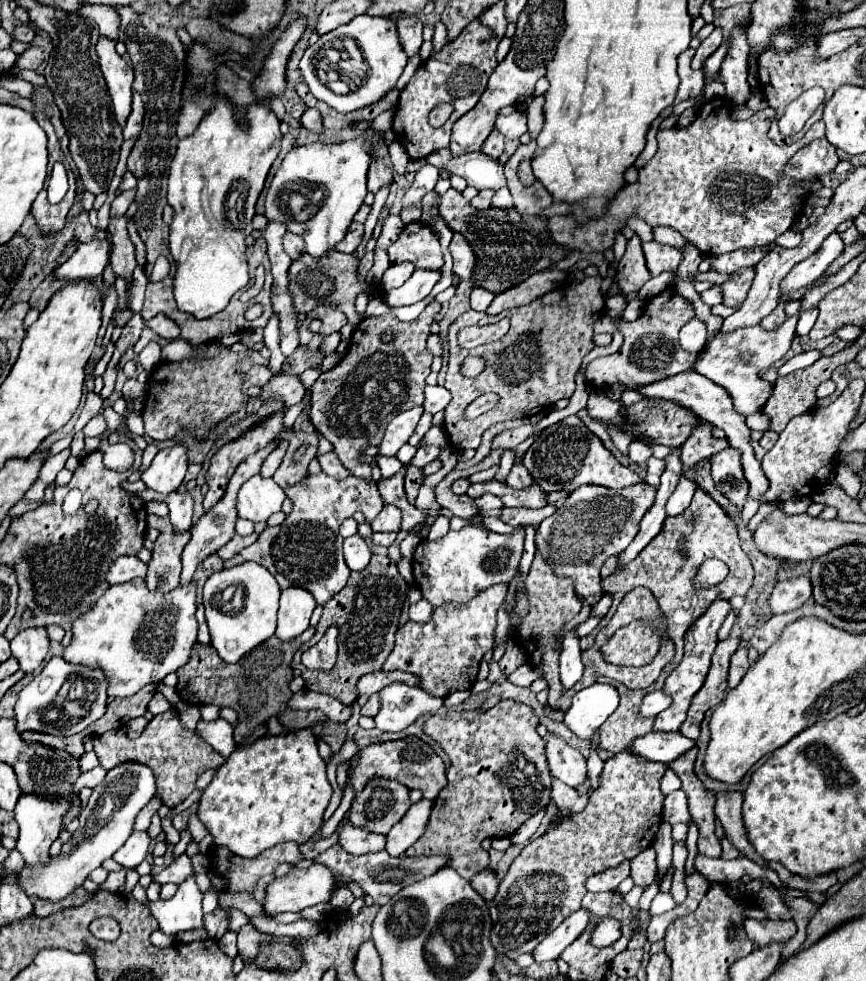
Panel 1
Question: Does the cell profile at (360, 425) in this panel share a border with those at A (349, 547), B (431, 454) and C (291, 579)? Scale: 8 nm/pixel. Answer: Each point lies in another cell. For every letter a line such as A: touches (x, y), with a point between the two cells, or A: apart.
A: apart
B: apart
C: touches (360, 478)

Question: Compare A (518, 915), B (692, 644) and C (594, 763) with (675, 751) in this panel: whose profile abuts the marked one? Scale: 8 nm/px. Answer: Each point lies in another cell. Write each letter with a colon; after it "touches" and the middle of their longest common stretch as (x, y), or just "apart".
A: touches (645, 759)
B: touches (665, 731)
C: apart

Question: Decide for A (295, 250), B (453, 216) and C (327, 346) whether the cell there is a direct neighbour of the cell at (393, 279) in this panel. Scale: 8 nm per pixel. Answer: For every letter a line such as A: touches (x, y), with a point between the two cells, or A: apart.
A: apart
B: apart
C: apart

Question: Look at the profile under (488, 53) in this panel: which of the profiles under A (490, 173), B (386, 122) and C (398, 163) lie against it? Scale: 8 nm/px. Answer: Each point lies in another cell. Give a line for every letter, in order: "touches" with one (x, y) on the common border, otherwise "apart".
A: touches (436, 150)
B: touches (393, 119)
C: touches (404, 148)

